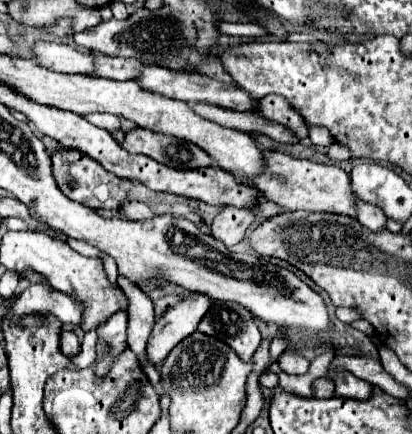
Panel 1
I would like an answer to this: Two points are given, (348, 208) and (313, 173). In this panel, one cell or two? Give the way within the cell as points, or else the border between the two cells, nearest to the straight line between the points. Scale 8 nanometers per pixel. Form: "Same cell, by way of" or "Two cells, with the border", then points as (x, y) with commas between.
Same cell, by way of (332, 185)

